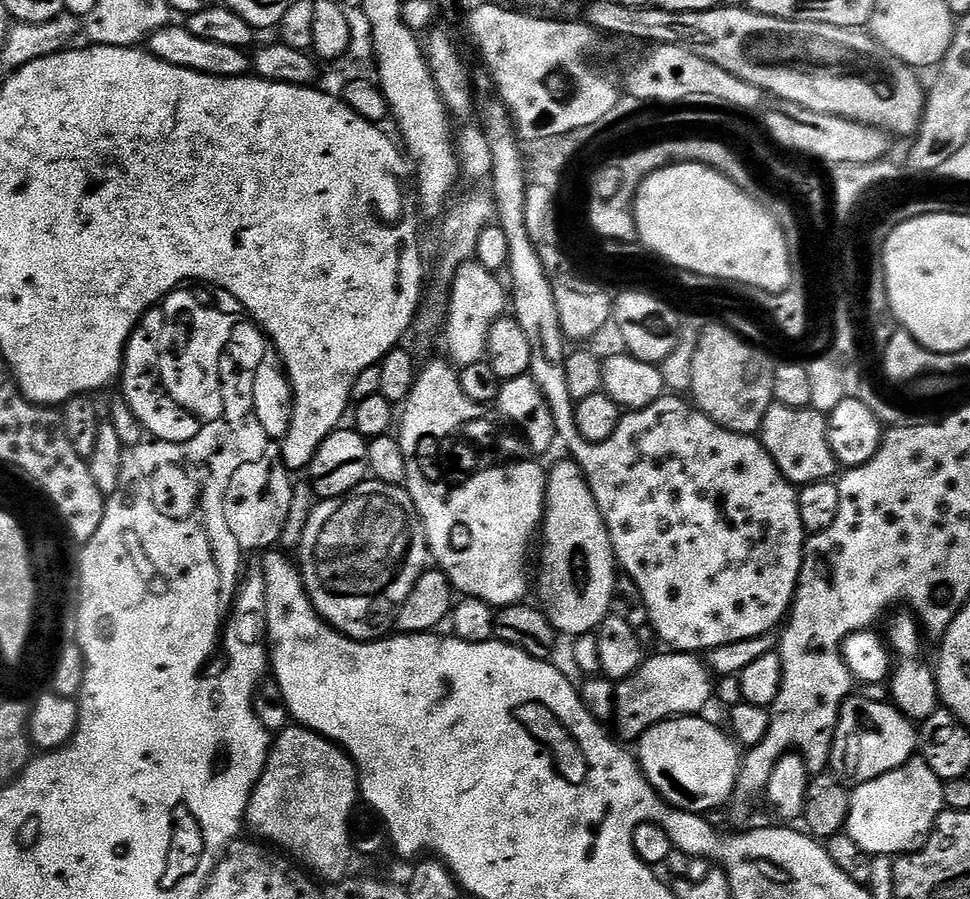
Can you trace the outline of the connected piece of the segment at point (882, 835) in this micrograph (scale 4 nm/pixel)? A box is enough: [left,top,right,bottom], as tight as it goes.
[846,758,945,858]

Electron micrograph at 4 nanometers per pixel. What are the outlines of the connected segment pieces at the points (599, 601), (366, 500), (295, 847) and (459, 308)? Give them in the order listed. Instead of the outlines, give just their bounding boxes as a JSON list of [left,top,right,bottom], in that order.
[[540,458,618,638],[298,478,429,640],[246,726,359,882],[442,262,506,369]]

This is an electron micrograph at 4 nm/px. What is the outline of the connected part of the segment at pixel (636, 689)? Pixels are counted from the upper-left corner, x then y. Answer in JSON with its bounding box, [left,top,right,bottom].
[614,650,714,742]

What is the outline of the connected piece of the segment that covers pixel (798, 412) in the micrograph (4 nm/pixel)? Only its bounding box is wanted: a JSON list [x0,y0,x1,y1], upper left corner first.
[758,403,838,486]

